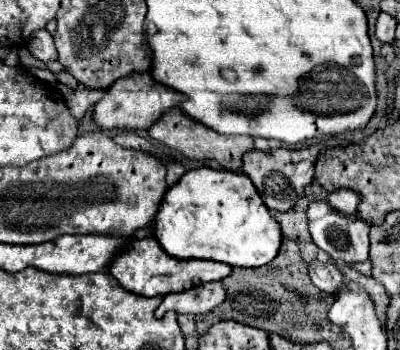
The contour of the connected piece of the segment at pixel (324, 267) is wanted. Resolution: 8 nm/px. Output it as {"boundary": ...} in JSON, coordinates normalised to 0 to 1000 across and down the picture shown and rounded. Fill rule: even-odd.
{"boundary":[[[780,743],[770,754],[770,783],[780,794],[780,811],[795,817],[815,840],[840,840],[840,829],[850,829],[850,817],[860,817],[850,771],[830,766],[820,754],[805,754],[800,743]]]}

